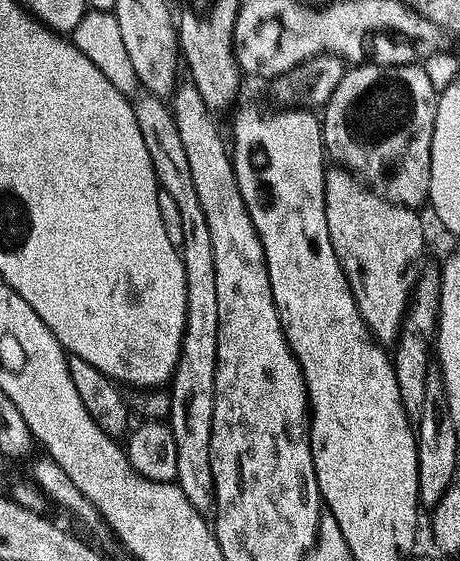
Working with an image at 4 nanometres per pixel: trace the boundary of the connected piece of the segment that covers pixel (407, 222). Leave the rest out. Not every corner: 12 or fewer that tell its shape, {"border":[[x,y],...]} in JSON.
{"border":[[351,171],[326,172],[332,249],[363,321],[398,341],[426,227]]}

